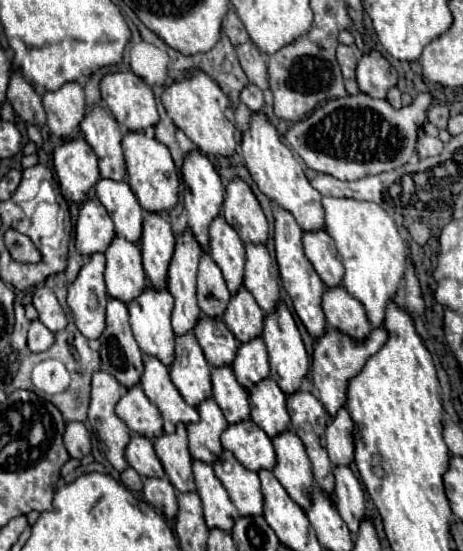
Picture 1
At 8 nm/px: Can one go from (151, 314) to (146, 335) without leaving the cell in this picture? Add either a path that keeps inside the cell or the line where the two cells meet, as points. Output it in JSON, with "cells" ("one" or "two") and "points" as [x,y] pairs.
{"cells":"one","points":[[149,325]]}

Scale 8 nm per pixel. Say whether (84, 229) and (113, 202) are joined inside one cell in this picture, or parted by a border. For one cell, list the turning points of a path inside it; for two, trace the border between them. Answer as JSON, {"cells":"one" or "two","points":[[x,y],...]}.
{"cells":"two","points":[[93,195],[96,196],[96,198],[103,204],[103,207],[107,209],[107,213],[109,213],[109,217],[111,217],[114,223],[116,236]]}

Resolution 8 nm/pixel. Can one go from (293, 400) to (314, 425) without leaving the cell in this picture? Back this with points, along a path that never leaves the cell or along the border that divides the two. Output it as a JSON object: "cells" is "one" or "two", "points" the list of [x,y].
{"cells":"one","points":[[312,405]]}

